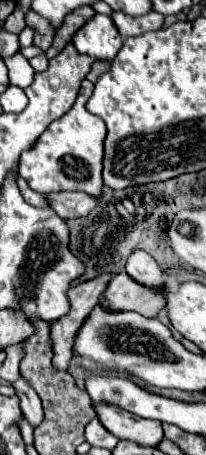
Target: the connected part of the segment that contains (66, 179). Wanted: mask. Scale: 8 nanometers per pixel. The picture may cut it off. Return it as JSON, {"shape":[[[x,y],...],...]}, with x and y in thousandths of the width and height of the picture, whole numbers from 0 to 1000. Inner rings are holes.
{"shape":[[[398,176],[388,207],[359,233],[282,259],[233,286],[184,303],[184,321],[136,330],[97,347],[97,387],[184,422],[311,422],[311,418],[388,418],[417,426],[495,426],[495,347],[505,347],[505,303],[515,303],[515,268],[466,251],[417,242],[417,224],[447,211],[456,185],[437,176]]]}

